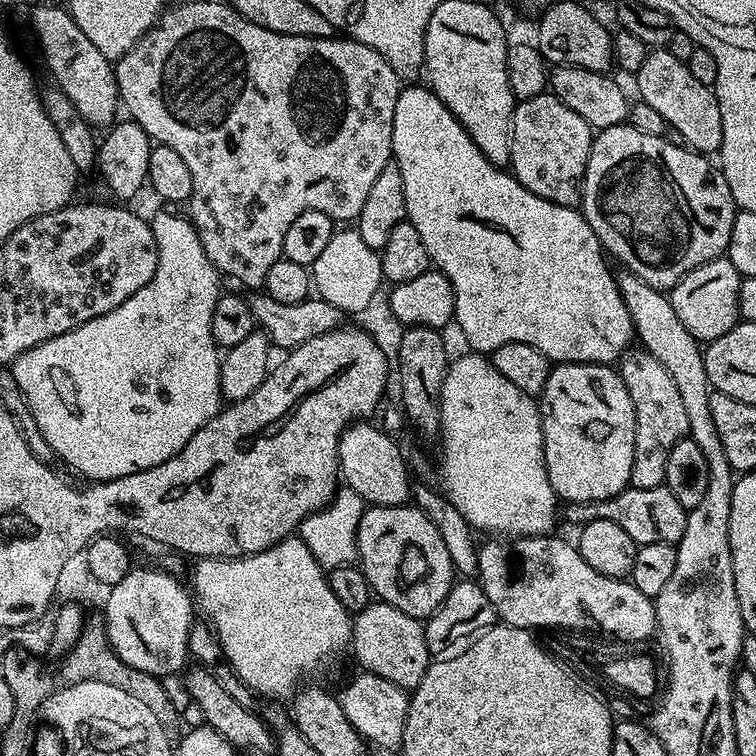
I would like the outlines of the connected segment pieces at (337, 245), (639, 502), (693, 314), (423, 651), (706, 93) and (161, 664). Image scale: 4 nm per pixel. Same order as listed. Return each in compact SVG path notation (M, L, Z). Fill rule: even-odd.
M352 228L352 230L335 231L330 240L329 245L326 246L322 253L315 260L312 265L314 288L317 295L331 305L338 306L338 308L346 313L360 312L366 309L373 300L376 292L383 285L383 272L381 270L381 260L379 251L366 244L363 241L359 229Z
M666 486L642 490L641 488L623 488L618 495L609 500L599 500L598 502L582 502L581 504L568 504L563 509L562 516L575 526L583 526L595 520L609 520L616 525L622 526L630 538L634 538L637 546L649 544L650 542L666 542L675 544L682 538L682 530L686 530L686 518L688 513L680 505L678 498L670 494Z
M727 258L711 260L694 270L690 270L670 289L670 299L674 306L674 314L682 321L682 326L694 334L701 342L717 340L726 334L740 320L738 310L738 286L741 274Z
M373 602L366 606L366 610L355 613L350 652L356 655L363 671L373 672L405 690L420 685L430 663L424 624L417 617L402 614L398 606L383 602Z
M667 50L649 51L646 62L642 62L642 70L634 73L634 80L636 80L637 90L640 91L639 99L654 106L654 110L658 110L658 114L662 114L665 125L671 131L673 128L681 136L677 137L687 147L701 154L719 153L722 146L722 110L718 110L718 98L712 88L702 86L702 82L698 82L698 78L694 78L694 74L690 74L685 61L674 58L674 54L670 54Z
M133 567L122 582L111 585L107 592L108 601L102 615L108 628L108 641L126 666L165 678L174 675L184 663L189 663L188 639L194 623L194 600L187 587L184 589L168 572Z

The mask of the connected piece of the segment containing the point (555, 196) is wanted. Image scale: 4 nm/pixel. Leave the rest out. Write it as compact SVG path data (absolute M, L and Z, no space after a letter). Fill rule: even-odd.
M545 94L521 100L512 112L512 158L510 171L526 190L555 204L581 203L584 171L590 158L594 130L566 102Z

